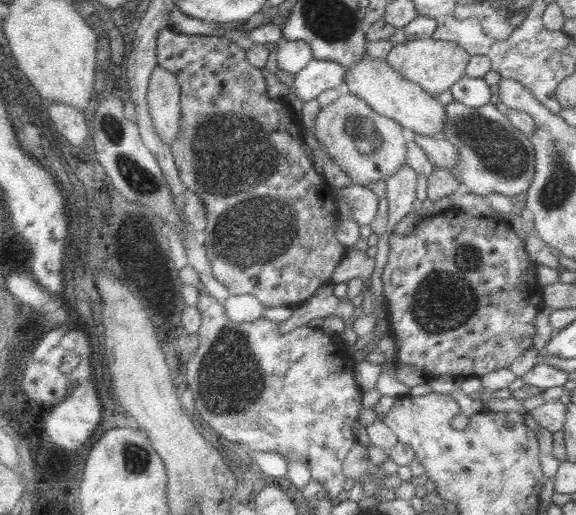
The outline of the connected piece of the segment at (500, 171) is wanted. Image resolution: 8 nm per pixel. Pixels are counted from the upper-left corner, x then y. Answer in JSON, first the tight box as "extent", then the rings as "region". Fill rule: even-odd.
{"extent":[442,101,535,197],"region":[[[452,101],[444,110],[442,133],[460,152],[451,173],[460,182],[461,191],[485,197],[487,194],[512,197],[528,190],[535,173],[534,146],[508,120],[501,106],[489,102],[480,108],[468,108]]]}

